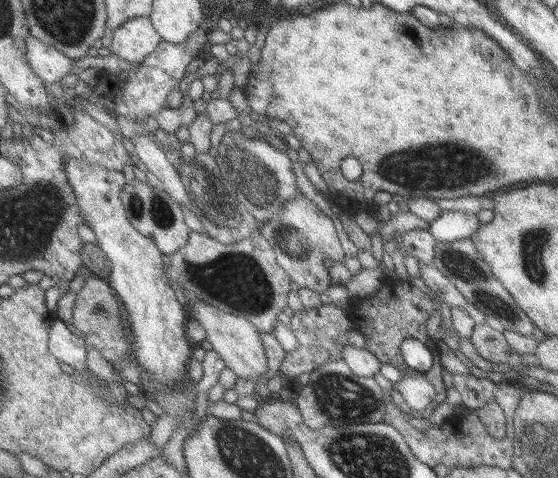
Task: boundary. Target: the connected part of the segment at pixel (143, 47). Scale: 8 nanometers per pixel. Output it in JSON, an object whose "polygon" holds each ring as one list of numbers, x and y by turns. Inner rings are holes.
{"polygon":[[148,17,132,18,113,32,111,35,110,51,118,56,124,66,131,66,134,63,142,63,148,55,158,49,163,39,154,27,152,20]]}

